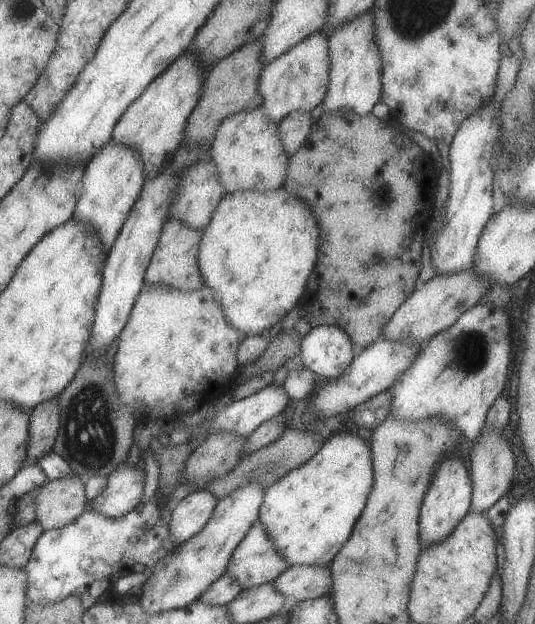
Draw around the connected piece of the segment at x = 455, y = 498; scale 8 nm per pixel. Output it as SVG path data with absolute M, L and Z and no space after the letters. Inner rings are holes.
M449 454L436 469L436 475L431 479L431 486L428 488L422 500L419 517L420 541L424 548L434 544L442 543L456 529L462 518L472 511L473 481L468 475L468 469L460 462L454 454Z

